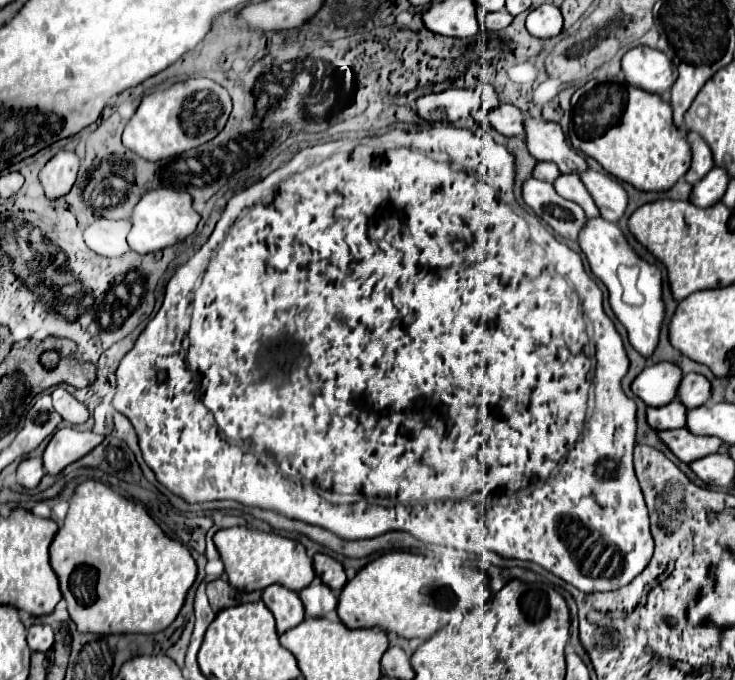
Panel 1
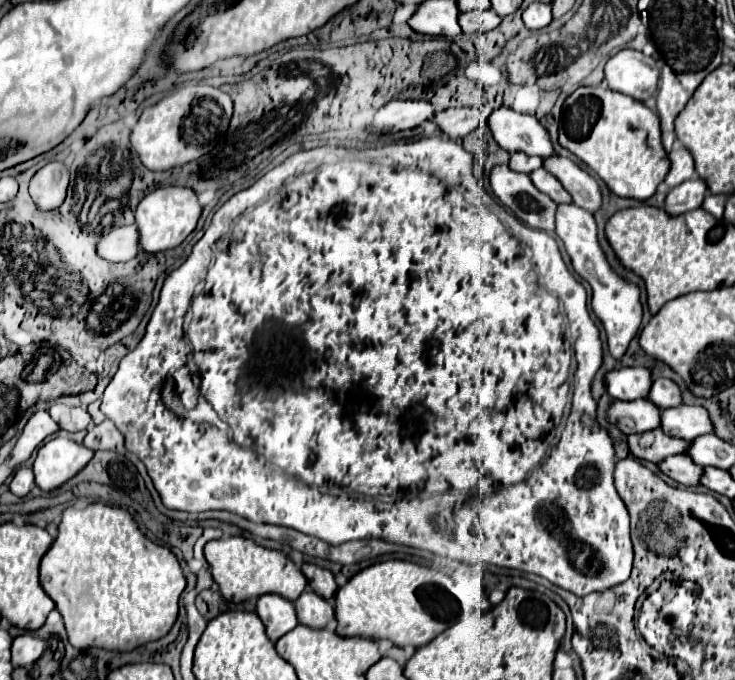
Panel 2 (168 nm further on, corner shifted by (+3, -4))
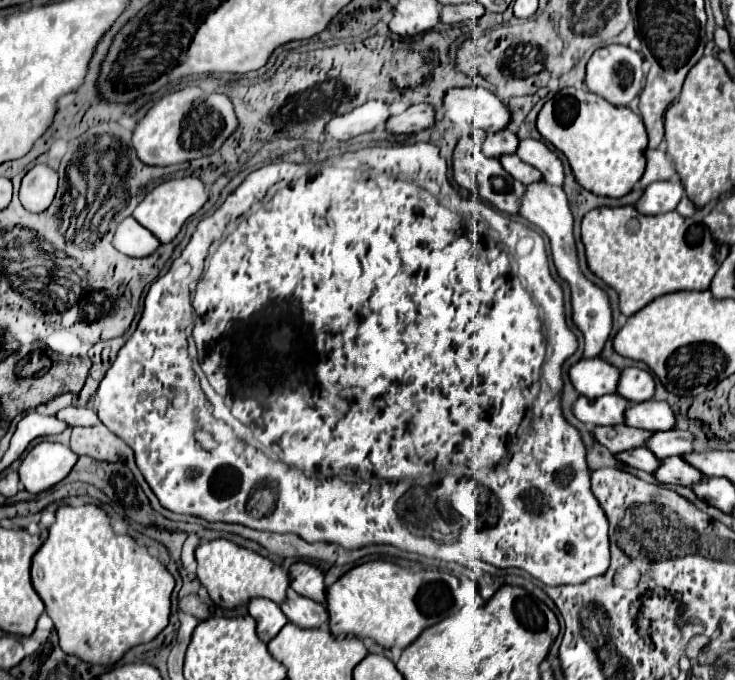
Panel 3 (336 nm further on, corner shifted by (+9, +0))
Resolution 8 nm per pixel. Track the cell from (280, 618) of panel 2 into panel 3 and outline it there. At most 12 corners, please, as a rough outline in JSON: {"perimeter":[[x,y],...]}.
{"perimeter":[[252,599],[248,611],[254,617],[258,637],[274,639],[288,623],[280,605]]}

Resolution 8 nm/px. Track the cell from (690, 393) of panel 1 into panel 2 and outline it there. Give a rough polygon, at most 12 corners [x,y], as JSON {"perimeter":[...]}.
{"perimeter":[[654,377],[648,399],[660,409],[682,403],[680,387]]}

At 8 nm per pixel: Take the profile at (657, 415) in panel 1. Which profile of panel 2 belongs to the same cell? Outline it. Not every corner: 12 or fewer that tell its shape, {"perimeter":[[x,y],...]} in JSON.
{"perimeter":[[646,399],[612,401],[606,421],[622,433],[660,427]]}

